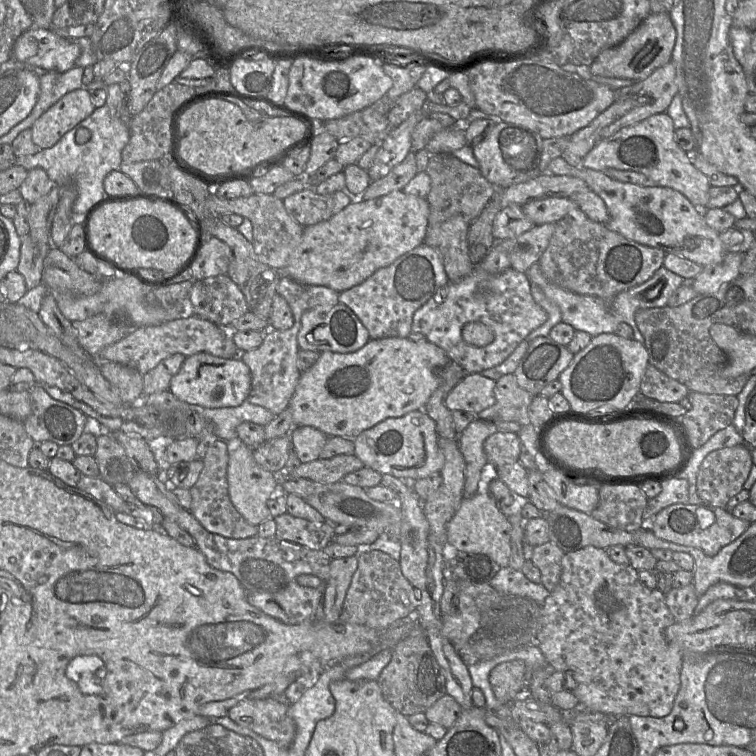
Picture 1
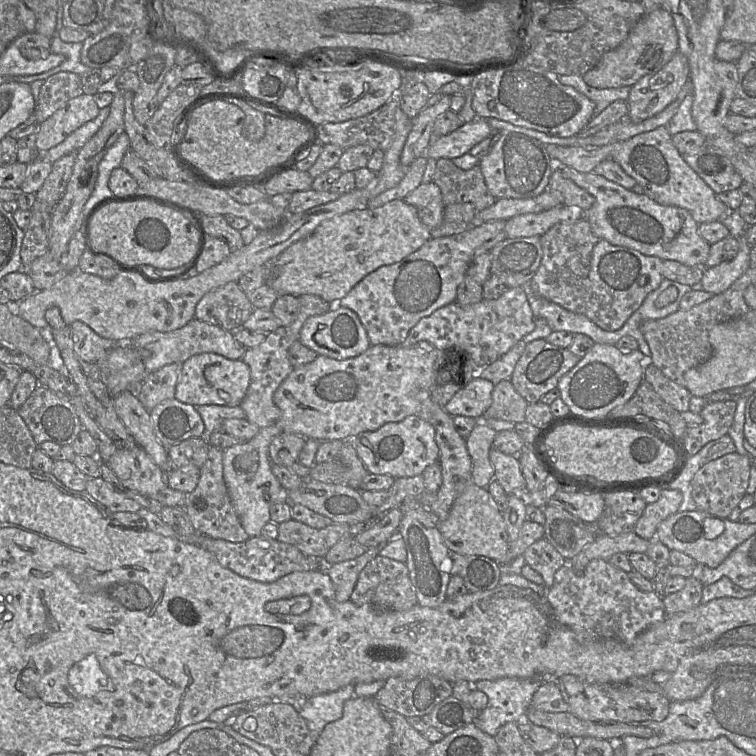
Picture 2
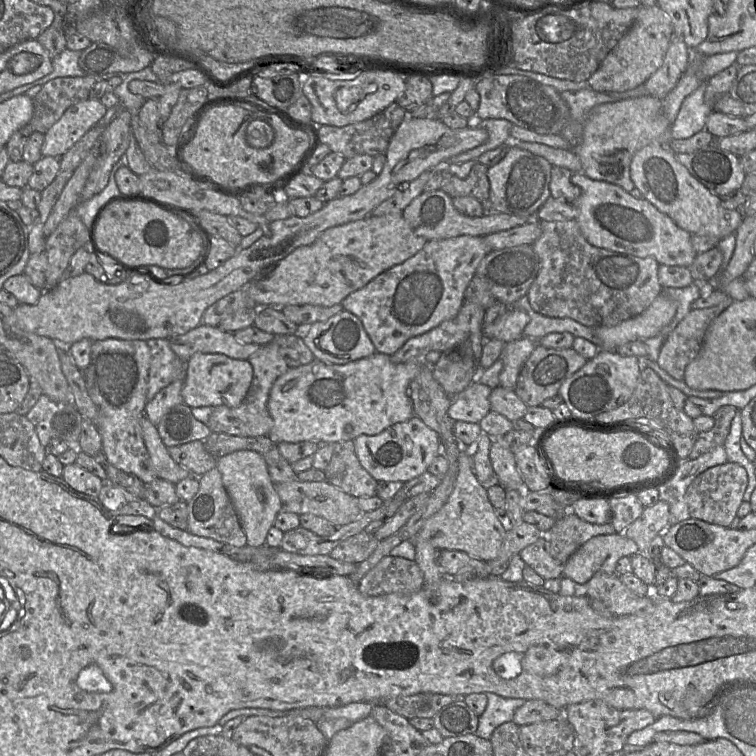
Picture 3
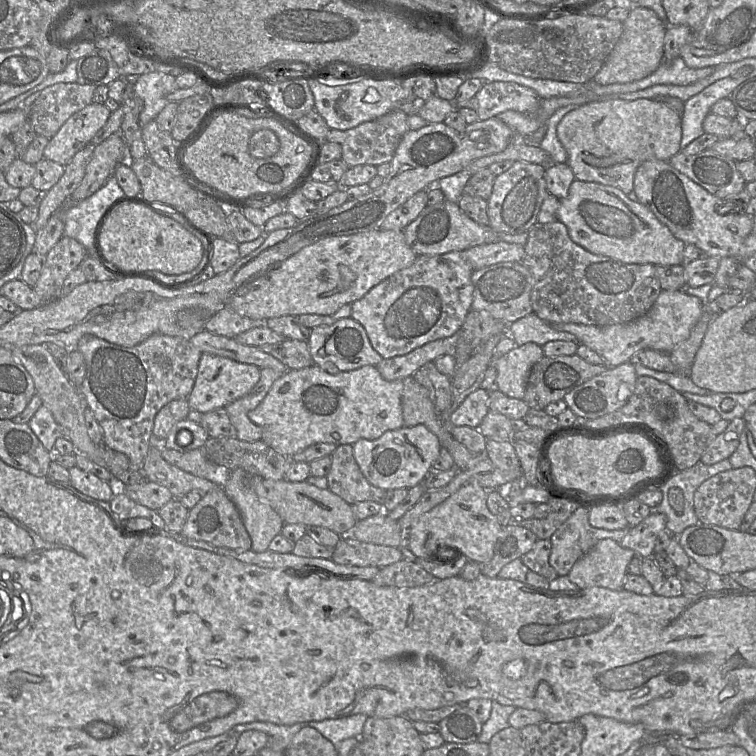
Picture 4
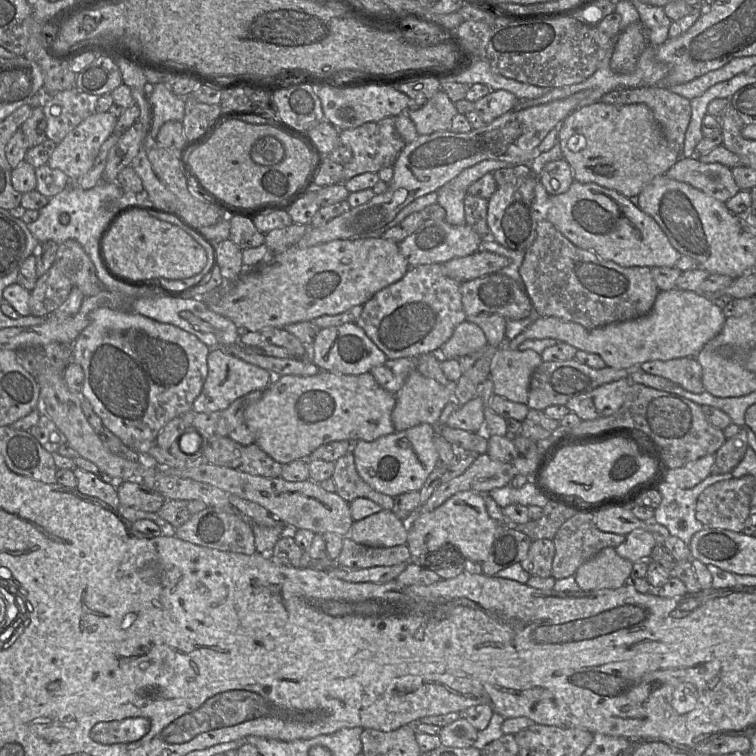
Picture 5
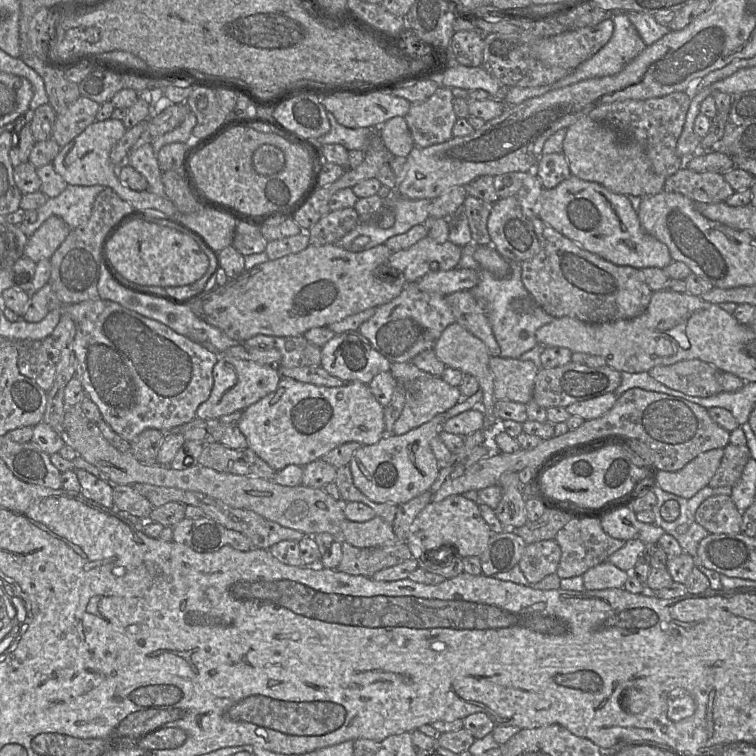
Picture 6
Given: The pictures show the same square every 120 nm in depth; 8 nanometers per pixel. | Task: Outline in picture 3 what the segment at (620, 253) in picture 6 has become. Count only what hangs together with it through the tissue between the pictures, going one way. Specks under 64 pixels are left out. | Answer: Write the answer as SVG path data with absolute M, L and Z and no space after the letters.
M582 172L571 175L571 182L581 189L581 196L572 203L577 210L576 221L584 238L593 246L627 253L636 257L654 258L660 265L690 267L698 253L692 246L692 235L679 228L666 214L660 212L644 198L637 199L621 187L604 181L592 180Z

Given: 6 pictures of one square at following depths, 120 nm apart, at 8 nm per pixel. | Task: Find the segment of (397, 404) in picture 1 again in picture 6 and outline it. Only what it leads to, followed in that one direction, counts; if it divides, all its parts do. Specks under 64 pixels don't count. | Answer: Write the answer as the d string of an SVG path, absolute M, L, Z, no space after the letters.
M282 378L274 392L242 411L238 427L248 447L275 471L291 464L303 468L342 444L372 445L386 435L384 407L360 381L326 387Z

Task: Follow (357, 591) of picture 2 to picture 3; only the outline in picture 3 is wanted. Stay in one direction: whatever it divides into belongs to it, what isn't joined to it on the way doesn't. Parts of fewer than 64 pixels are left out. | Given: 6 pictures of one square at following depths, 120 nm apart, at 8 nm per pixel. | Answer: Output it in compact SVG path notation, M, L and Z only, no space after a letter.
M387 555L370 569L358 584L365 596L410 594L424 587L424 577L415 561Z

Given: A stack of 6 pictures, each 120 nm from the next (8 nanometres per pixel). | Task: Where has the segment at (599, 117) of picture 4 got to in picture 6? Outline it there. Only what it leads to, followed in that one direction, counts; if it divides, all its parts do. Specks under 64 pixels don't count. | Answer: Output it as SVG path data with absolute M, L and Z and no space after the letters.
M588 115L566 128L562 153L572 175L597 182L615 193L645 197L664 190L666 178L653 170L650 159L639 144L622 138L616 131L595 122Z

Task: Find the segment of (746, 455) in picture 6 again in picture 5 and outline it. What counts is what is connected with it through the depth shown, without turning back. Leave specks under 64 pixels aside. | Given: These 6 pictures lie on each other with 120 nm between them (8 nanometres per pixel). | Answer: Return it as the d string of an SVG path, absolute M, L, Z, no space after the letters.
M740 427L737 434L725 440L715 453L715 461L711 474L724 474L731 472L743 459L748 448L746 431Z

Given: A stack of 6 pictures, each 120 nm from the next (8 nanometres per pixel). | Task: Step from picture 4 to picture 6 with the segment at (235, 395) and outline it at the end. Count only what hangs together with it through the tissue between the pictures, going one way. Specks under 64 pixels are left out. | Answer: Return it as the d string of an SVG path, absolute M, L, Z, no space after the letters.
M219 354L212 374L214 383L211 394L196 411L196 416L200 419L219 419L235 411L244 411L250 405L274 392L282 379L277 366L259 364L222 354Z

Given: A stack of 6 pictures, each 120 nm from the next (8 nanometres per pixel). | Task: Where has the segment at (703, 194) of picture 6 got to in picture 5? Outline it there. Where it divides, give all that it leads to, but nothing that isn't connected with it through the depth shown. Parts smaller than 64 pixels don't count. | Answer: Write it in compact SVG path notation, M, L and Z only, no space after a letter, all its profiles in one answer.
M696 155L682 156L665 175L687 183L721 202L726 202L740 191L731 169L720 163L701 162Z

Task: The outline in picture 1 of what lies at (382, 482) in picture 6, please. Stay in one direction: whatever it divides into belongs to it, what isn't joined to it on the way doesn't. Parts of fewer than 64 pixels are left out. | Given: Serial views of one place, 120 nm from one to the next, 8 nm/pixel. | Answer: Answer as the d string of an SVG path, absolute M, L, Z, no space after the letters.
M414 410L402 417L387 418L364 430L354 439L354 455L376 472L390 474L406 482L439 473L444 466L444 454L438 445L435 421L425 410Z

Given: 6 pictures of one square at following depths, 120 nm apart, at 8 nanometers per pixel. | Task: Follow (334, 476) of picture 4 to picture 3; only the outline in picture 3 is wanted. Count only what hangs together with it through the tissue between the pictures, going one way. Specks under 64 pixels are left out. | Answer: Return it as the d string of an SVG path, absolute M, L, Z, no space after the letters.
M354 441L334 444L331 461L324 473L328 482L351 496L368 498L377 495L378 482L360 464Z

